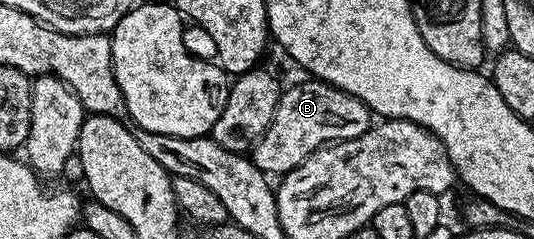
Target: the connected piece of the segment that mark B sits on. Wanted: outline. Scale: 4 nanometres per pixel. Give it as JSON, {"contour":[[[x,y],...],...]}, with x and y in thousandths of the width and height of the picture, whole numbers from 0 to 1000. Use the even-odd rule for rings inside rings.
{"contour":[[[573,326],[567,351],[551,351],[526,389],[521,439],[515,452],[507,519],[494,544],[472,607],[472,665],[478,695],[500,728],[534,728],[562,695],[596,619],[609,619],[614,603],[627,603],[639,586],[674,577],[697,527],[697,473],[693,448],[674,410],[637,377],[629,360],[610,351],[603,335]]]}

